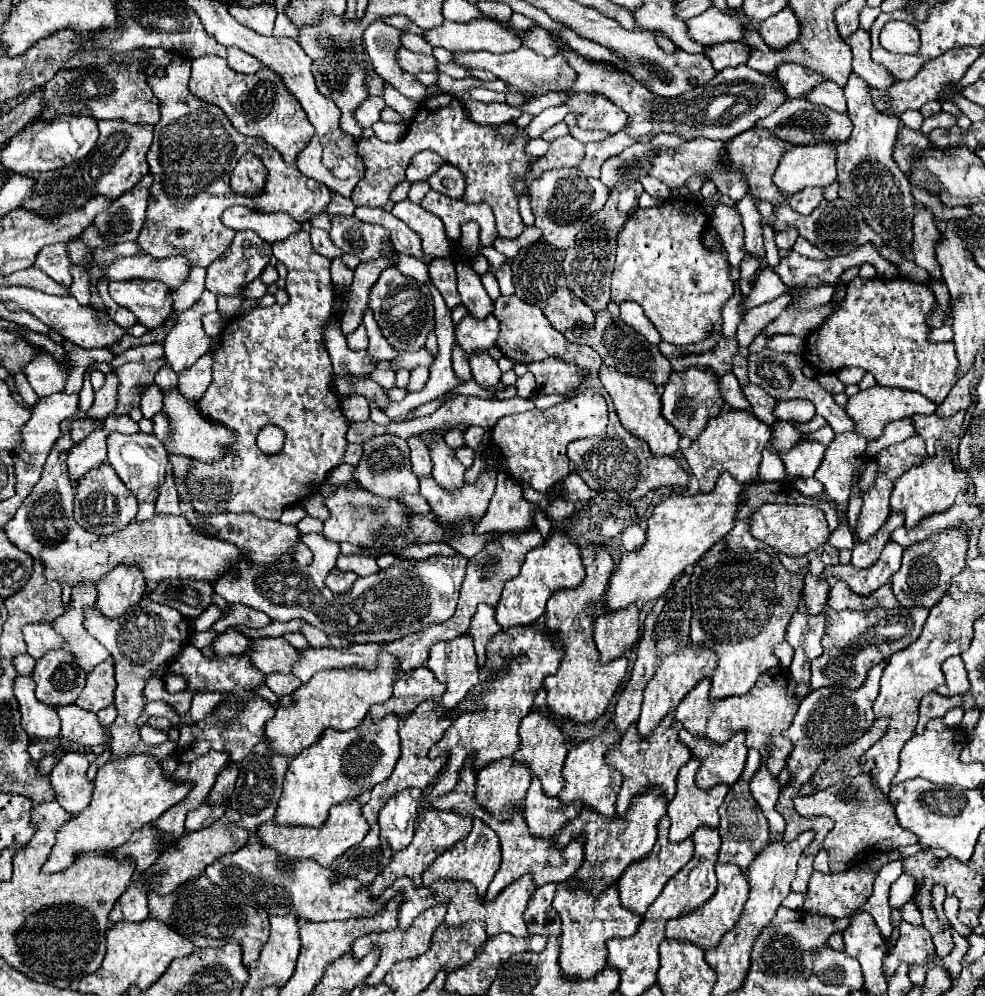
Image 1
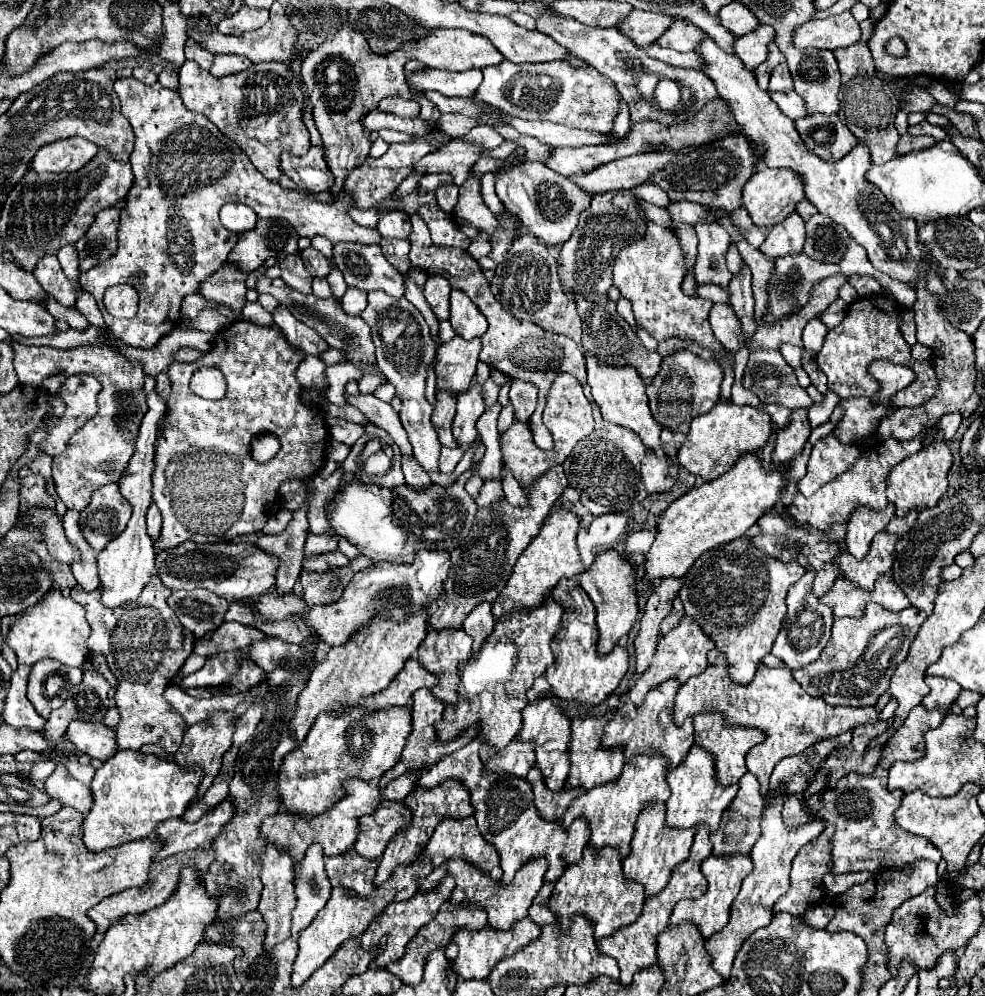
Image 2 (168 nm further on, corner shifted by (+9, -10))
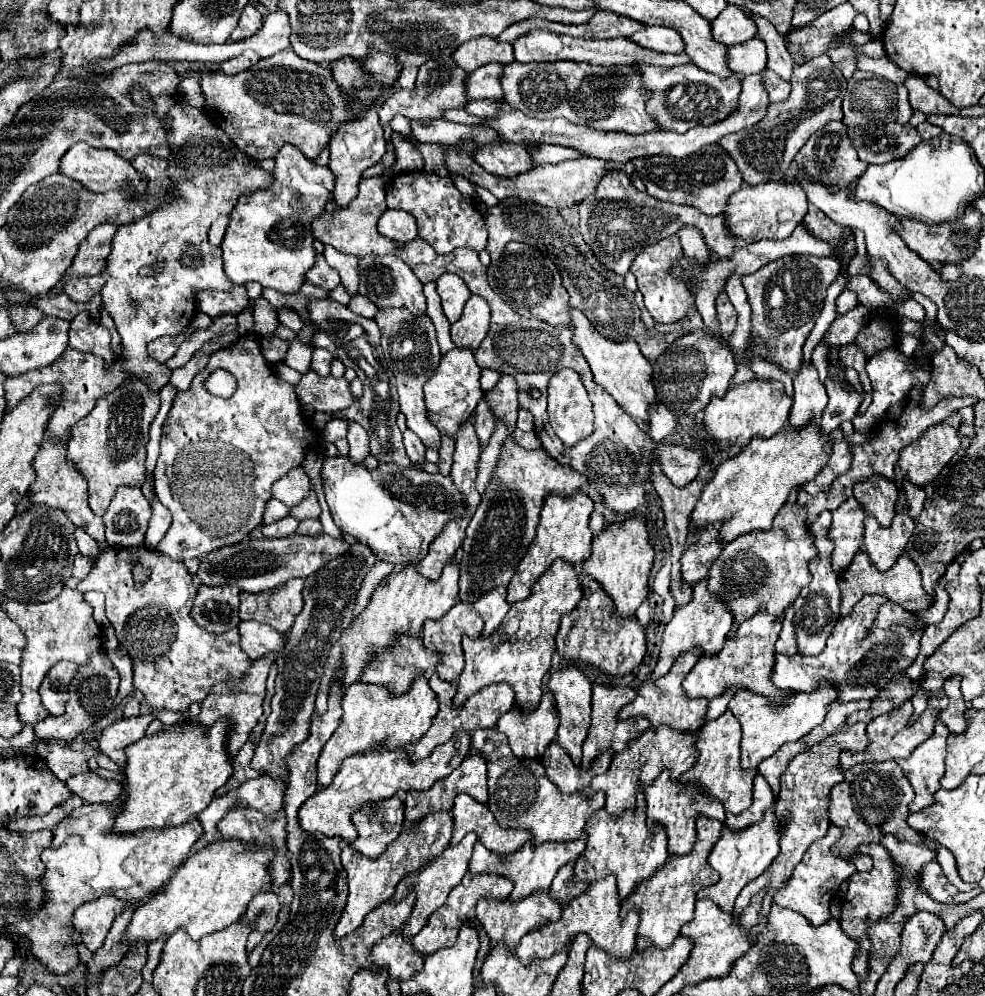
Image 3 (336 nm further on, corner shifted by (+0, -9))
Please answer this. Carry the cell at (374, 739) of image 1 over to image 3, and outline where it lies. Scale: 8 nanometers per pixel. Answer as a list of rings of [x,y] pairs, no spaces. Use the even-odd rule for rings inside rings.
[[[419,675],[411,685],[411,689],[401,697],[389,697],[389,693],[377,685],[365,685],[365,683],[349,685],[341,701],[343,717],[339,721],[339,727],[321,749],[317,761],[319,787],[331,785],[331,779],[337,775],[341,763],[351,755],[377,751],[379,745],[385,745],[385,749],[407,749],[409,745],[417,743],[431,727],[437,707],[439,705],[435,705],[435,695],[431,693],[427,679],[423,675]]]

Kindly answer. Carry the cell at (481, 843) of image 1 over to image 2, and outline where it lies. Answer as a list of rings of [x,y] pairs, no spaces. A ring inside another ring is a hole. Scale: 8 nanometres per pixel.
[[[474,816],[470,818],[462,818],[462,820],[454,820],[454,818],[442,818],[442,822],[436,826],[432,838],[428,840],[428,844],[424,846],[424,854],[432,858],[434,866],[440,866],[442,862],[450,860],[450,858],[466,858],[468,862],[472,862],[474,866],[478,866],[480,870],[486,870],[492,878],[502,878],[502,868],[498,864],[498,852],[494,850],[494,846],[490,846],[490,842],[486,842],[482,838],[482,834],[478,832],[478,826],[474,822]]]

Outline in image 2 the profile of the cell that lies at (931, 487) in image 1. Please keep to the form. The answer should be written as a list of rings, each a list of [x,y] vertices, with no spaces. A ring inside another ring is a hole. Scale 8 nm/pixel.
[[[936,432],[934,440],[926,448],[896,464],[894,470],[888,474],[888,502],[896,506],[896,516],[902,518],[910,510],[924,510],[936,506],[938,498],[942,498],[942,494],[948,488],[946,476],[950,466],[952,466],[952,452],[944,442],[942,432]]]

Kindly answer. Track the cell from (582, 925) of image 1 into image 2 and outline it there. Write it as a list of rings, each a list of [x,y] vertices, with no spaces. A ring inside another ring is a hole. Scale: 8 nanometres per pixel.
[[[586,844],[582,858],[576,864],[570,864],[562,878],[556,880],[554,892],[548,900],[548,908],[558,914],[560,928],[564,932],[570,932],[570,914],[582,912],[594,922],[594,934],[596,938],[610,936],[622,926],[628,926],[638,920],[644,906],[644,894],[642,886],[626,886],[622,878],[622,858],[618,858],[618,850],[606,846],[606,850],[590,850],[590,844]]]

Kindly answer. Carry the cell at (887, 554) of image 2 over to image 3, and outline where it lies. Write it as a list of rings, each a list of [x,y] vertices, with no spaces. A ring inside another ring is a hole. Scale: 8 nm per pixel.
[[[907,509],[897,513],[891,527],[887,529],[879,527],[873,517],[865,519],[863,549],[877,571],[885,573],[897,563],[897,557],[905,551],[905,545],[913,533],[913,527],[915,525],[913,519],[907,515]]]

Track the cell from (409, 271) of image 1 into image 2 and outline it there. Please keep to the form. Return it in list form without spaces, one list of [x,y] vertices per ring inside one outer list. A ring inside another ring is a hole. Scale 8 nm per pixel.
[[[406,276],[406,298],[408,298],[408,300],[410,300],[410,302],[412,302],[412,304],[424,314],[424,318],[426,318],[430,330],[432,330],[432,338],[434,338],[434,342],[440,344],[440,340],[438,340],[438,320],[436,320],[432,308],[428,306],[428,302],[426,302],[422,290],[420,290],[412,280],[408,280],[408,276]]]

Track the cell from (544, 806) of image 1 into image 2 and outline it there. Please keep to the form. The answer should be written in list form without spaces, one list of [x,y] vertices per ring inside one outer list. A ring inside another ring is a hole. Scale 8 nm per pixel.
[[[532,766],[528,776],[526,776],[532,784],[534,790],[534,804],[538,808],[538,814],[544,820],[560,820],[560,814],[566,812],[566,808],[570,806],[570,802],[582,794],[582,790],[560,790],[558,794],[554,794],[552,790],[546,790],[546,784],[542,782],[542,772]]]

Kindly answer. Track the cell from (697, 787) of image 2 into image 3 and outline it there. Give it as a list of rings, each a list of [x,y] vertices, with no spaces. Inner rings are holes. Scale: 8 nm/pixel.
[[[731,711],[723,713],[721,717],[707,721],[703,725],[703,729],[699,731],[699,737],[695,741],[695,749],[697,749],[697,759],[693,769],[689,769],[687,773],[683,773],[679,777],[679,781],[683,785],[691,783],[691,785],[699,785],[703,789],[705,795],[715,797],[723,803],[723,809],[727,813],[739,815],[741,811],[747,809],[747,805],[751,805],[751,789],[753,789],[753,777],[755,777],[755,769],[753,771],[745,771],[739,765],[739,741],[741,741],[741,733],[739,733],[739,721],[735,721],[735,717],[731,715]]]

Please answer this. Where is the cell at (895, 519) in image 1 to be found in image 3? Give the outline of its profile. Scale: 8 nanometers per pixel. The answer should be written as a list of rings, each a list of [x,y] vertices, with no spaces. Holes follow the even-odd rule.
[[[871,477],[871,481],[863,481],[855,485],[855,499],[859,501],[861,509],[867,517],[875,517],[881,527],[889,527],[891,519],[895,517],[895,503],[899,497],[899,489],[893,481],[883,481],[883,477]]]

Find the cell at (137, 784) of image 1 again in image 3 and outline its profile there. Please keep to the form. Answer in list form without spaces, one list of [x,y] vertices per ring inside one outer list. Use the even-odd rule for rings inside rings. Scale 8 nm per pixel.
[[[217,721],[213,727],[203,729],[191,725],[171,725],[167,731],[153,737],[143,737],[125,749],[127,763],[123,767],[127,799],[115,817],[115,833],[135,833],[141,829],[163,829],[183,825],[203,811],[215,791],[225,785],[231,775],[231,759],[223,745],[227,739],[229,723]]]

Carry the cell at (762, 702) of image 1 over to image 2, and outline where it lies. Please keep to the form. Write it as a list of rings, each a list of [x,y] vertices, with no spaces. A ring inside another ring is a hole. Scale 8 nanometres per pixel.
[[[716,658],[702,674],[688,678],[680,686],[674,698],[674,722],[680,726],[688,716],[700,712],[712,712],[712,710],[722,712],[730,724],[760,728],[768,734],[766,742],[754,746],[746,756],[746,766],[758,778],[760,792],[764,796],[770,790],[768,786],[770,774],[782,758],[800,754],[824,738],[838,736],[850,728],[878,720],[878,710],[874,710],[874,706],[866,706],[866,708],[830,706],[822,702],[822,698],[806,694],[802,686],[792,678],[790,670],[768,668],[762,662],[758,664],[752,682],[748,682],[746,686],[734,686],[726,670],[726,658]]]

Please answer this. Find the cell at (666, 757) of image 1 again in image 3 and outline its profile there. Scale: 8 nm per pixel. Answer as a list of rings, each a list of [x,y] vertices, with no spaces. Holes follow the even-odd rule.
[[[693,649],[691,653],[683,653],[683,657],[679,657],[679,661],[675,661],[675,665],[671,667],[671,673],[667,673],[667,677],[661,677],[659,681],[645,681],[637,689],[637,697],[619,711],[619,719],[645,717],[645,719],[649,719],[651,727],[667,725],[671,729],[679,729],[681,733],[695,733],[697,729],[701,729],[705,725],[707,701],[703,701],[703,699],[687,701],[687,697],[683,697],[683,687],[681,687],[683,679],[689,675],[689,671],[695,667],[697,661],[699,661],[699,653],[695,653],[695,649]]]

